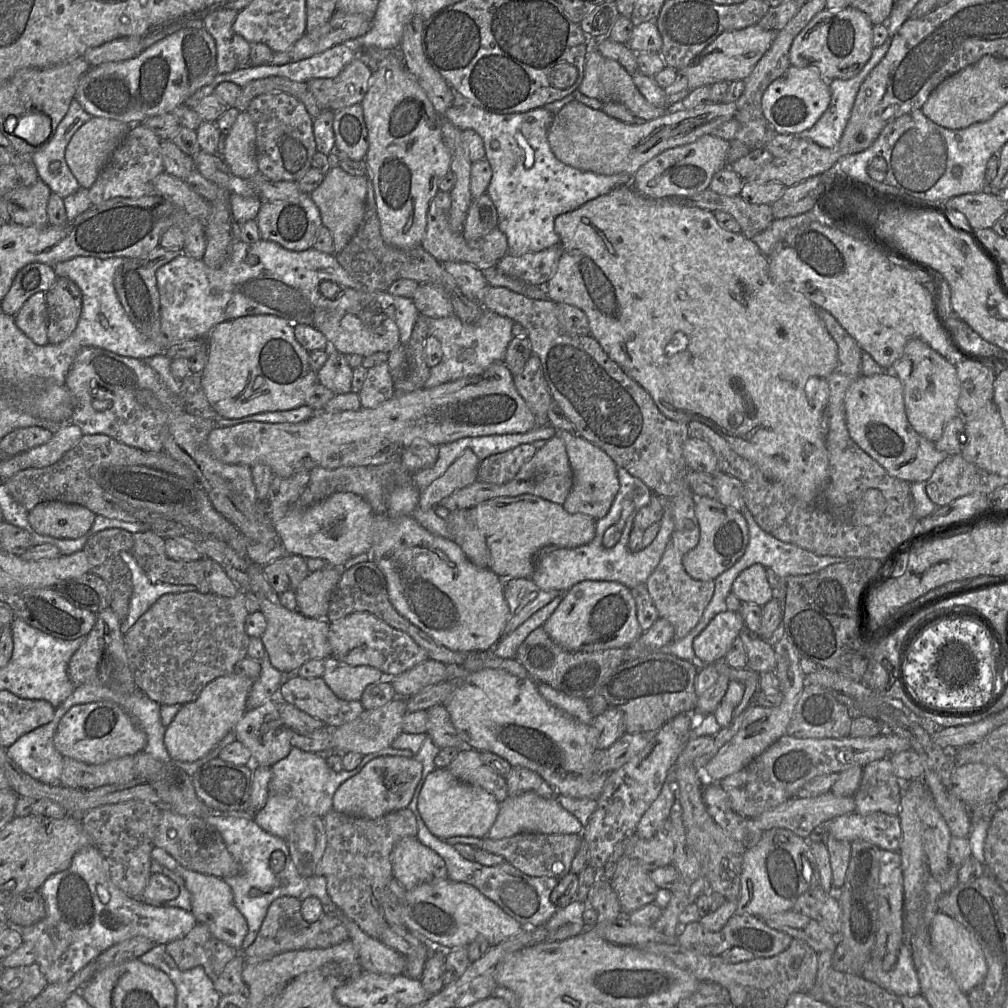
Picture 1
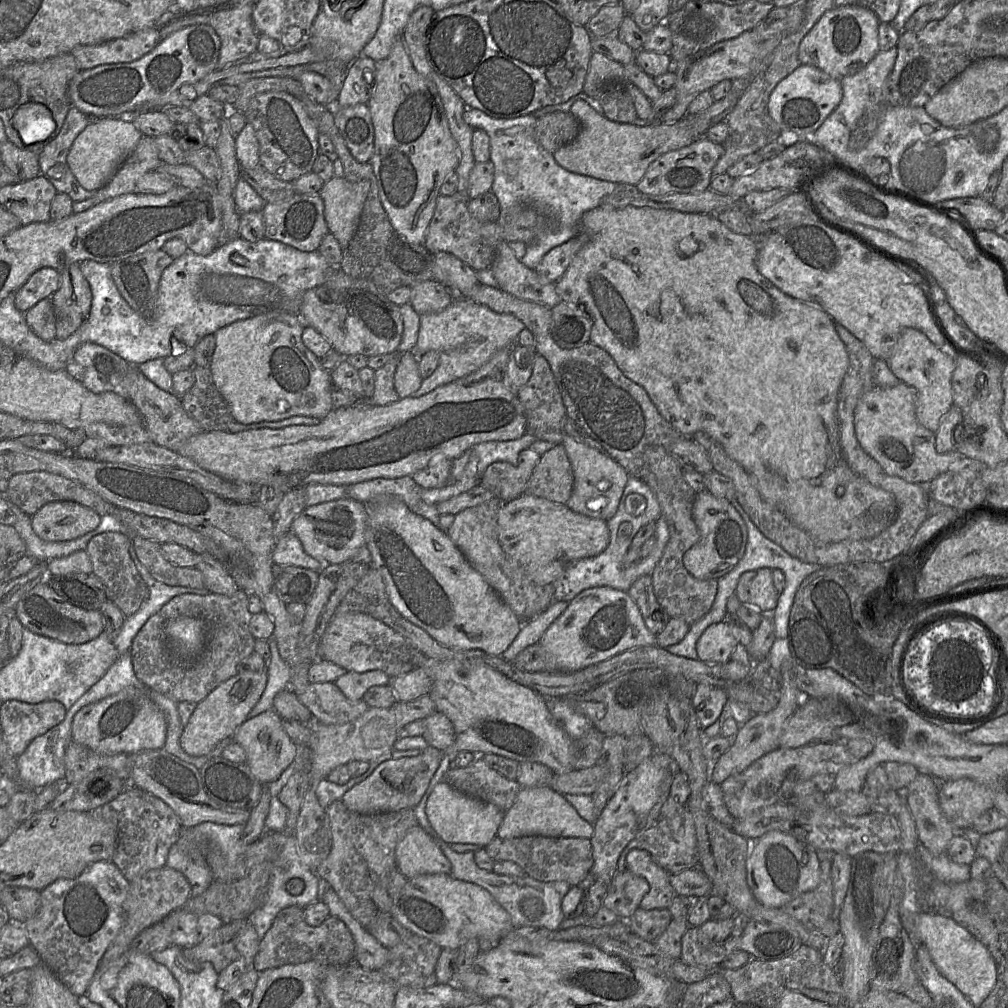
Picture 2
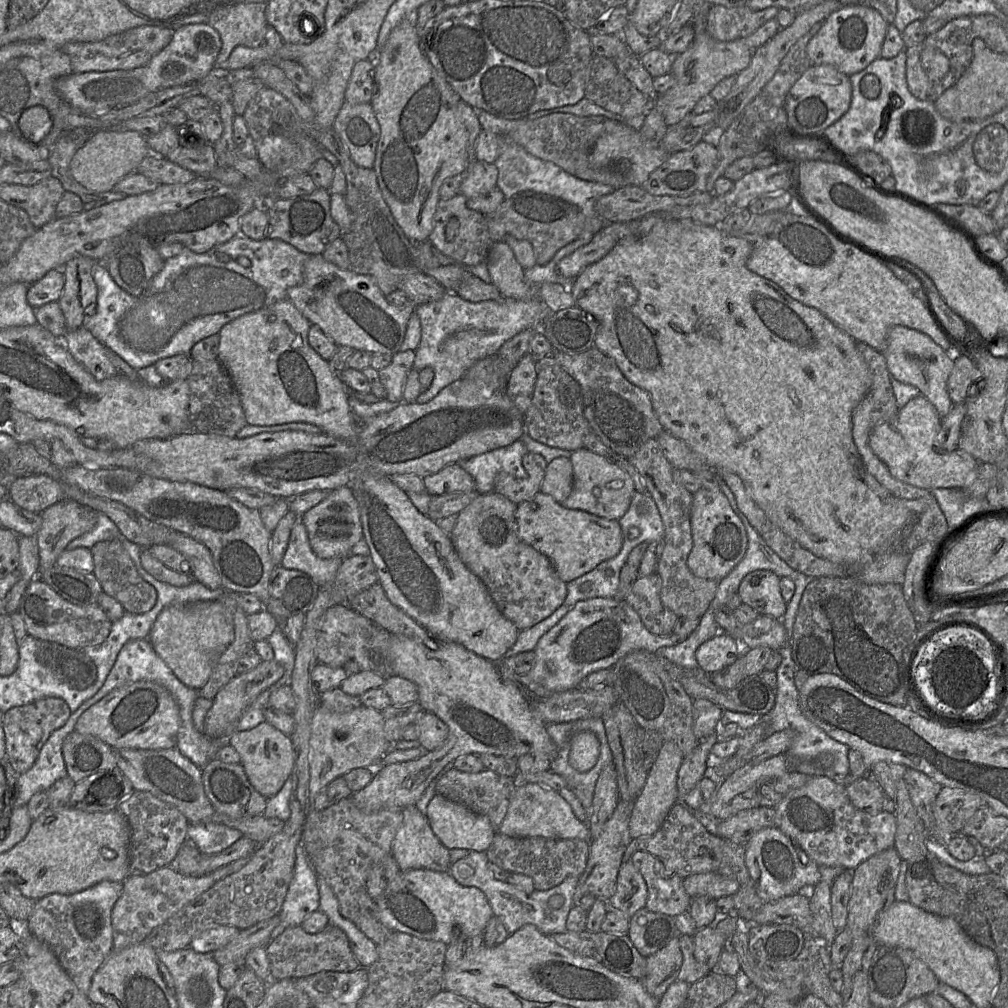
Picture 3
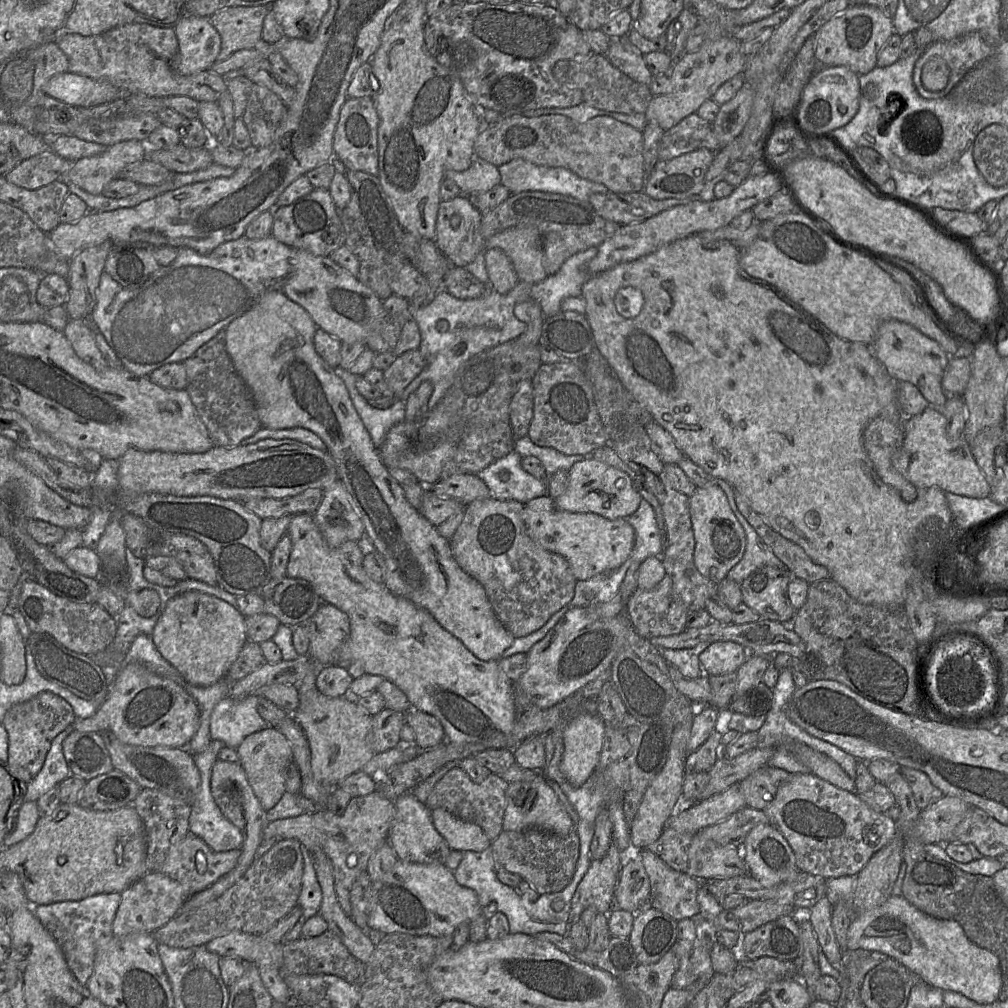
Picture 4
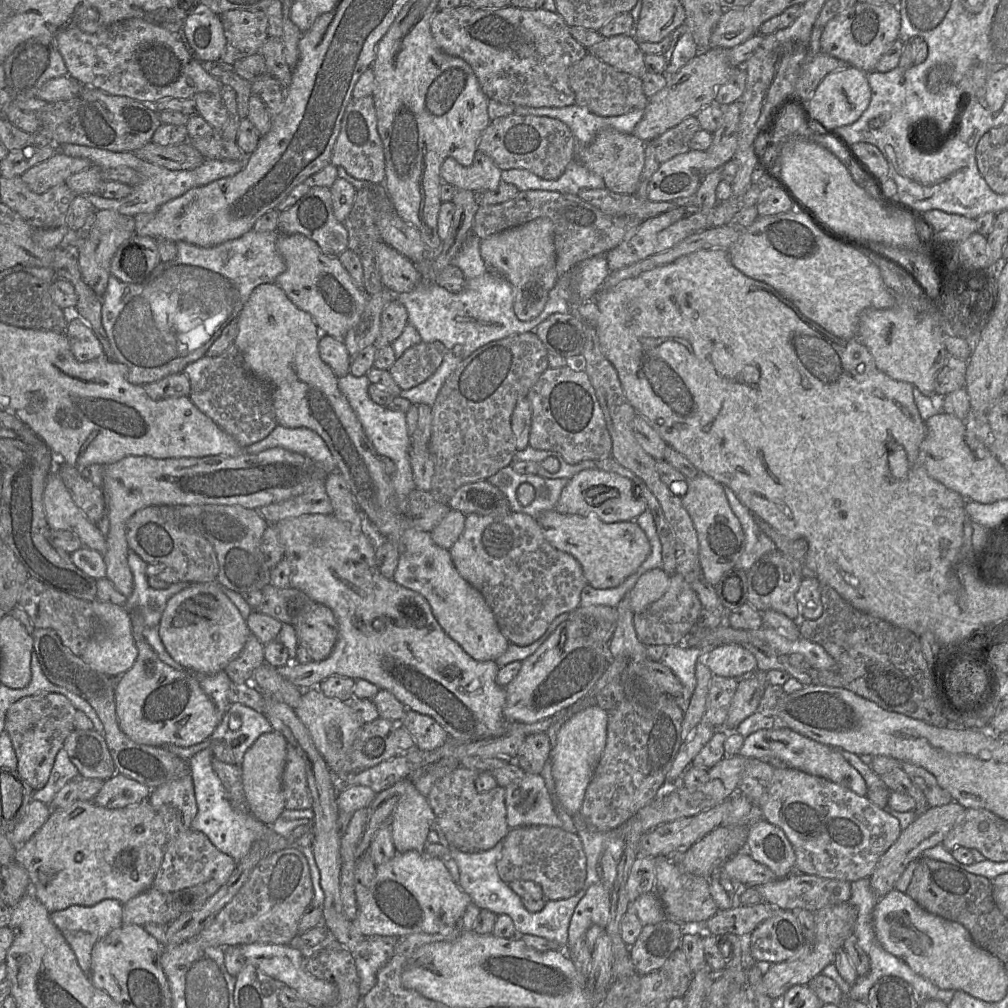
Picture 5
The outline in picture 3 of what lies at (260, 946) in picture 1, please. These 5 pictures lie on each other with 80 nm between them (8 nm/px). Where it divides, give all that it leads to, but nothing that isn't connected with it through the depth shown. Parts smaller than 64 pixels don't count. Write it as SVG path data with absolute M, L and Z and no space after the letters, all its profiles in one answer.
M332 924L315 934L305 932L302 926L287 927L268 943L265 950L274 980L296 979L322 971L352 972L361 967L346 934Z

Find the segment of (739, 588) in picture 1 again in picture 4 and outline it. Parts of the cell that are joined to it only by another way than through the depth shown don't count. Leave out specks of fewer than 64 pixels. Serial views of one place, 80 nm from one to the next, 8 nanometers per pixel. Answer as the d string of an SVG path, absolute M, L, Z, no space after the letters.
M760 567L741 582L742 602L762 618L792 622L797 611L788 597L788 584L792 578L796 577L787 569Z

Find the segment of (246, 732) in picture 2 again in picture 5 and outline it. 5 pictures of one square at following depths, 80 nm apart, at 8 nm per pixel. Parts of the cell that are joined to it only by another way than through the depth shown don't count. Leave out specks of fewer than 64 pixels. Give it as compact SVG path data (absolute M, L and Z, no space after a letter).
M275 730L263 733L246 750L241 763L247 809L254 818L266 825L271 825L285 809L282 775L287 745L288 742L281 733Z

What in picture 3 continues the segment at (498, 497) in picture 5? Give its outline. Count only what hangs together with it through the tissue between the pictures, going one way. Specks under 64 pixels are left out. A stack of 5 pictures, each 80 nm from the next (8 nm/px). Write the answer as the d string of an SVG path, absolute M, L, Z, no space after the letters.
M450 464L439 472L423 478L426 492L439 496L454 492L474 492L475 481L459 464Z

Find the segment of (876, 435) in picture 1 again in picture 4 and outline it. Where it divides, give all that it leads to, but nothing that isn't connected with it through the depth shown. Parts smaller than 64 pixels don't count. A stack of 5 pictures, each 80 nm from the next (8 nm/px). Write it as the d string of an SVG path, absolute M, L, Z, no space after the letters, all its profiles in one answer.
M929 405L922 413L905 418L903 444L892 457L892 463L899 473L916 488L938 487L944 492L971 498L990 497L991 487L972 454L971 444L964 439L964 436L958 439L948 437L947 422L941 409Z

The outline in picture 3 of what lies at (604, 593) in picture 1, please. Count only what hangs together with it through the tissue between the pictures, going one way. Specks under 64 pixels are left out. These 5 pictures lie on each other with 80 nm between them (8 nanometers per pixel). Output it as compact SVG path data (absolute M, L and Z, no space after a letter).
M614 597L582 600L539 639L534 649L535 665L521 676L521 689L525 694L525 684L533 684L549 693L572 690L579 687L590 673L612 668L629 652L657 652L662 647L675 646L683 640L672 633L656 635L649 632L626 600Z

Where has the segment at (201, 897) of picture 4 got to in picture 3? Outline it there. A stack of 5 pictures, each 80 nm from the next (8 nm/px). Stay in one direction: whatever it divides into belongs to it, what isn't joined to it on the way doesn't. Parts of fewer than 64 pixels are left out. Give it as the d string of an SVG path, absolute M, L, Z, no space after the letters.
M216 758L201 768L201 772L205 793L218 812L233 819L246 814L263 815L267 799L252 786L241 764L225 763Z

